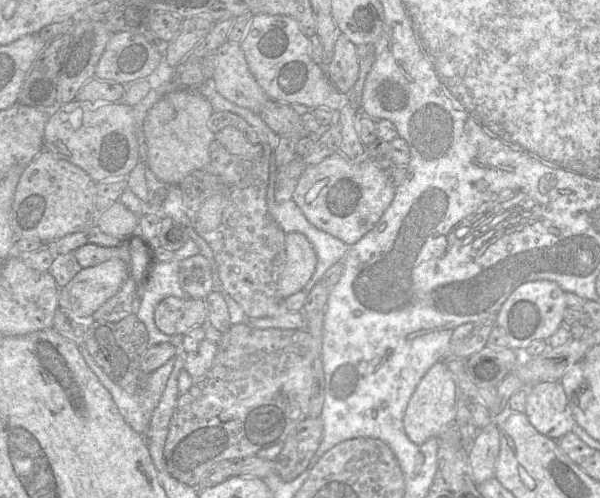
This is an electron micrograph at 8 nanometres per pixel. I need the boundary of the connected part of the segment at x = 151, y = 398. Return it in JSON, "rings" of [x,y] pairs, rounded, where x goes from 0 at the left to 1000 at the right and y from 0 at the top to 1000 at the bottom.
{"rings":[[[130,693],[130,699],[147,737],[185,791],[210,849],[228,869],[242,871],[255,825],[263,813],[288,743],[292,717],[282,721],[252,751],[238,755],[235,779],[230,785],[213,789],[178,755],[142,693]]]}

